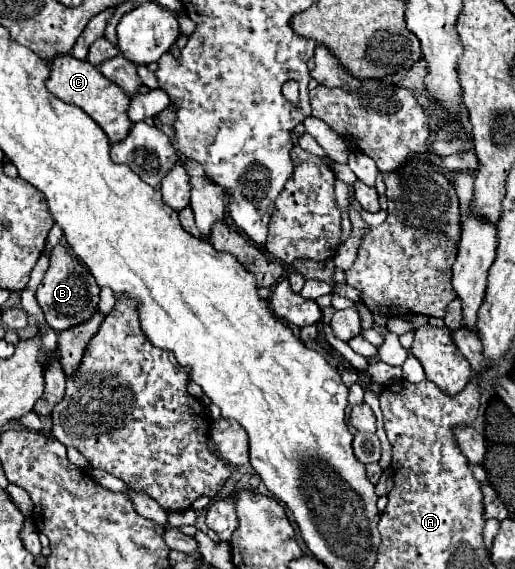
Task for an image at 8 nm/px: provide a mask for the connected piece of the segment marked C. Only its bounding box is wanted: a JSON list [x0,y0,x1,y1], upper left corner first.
[46,53,132,143]

